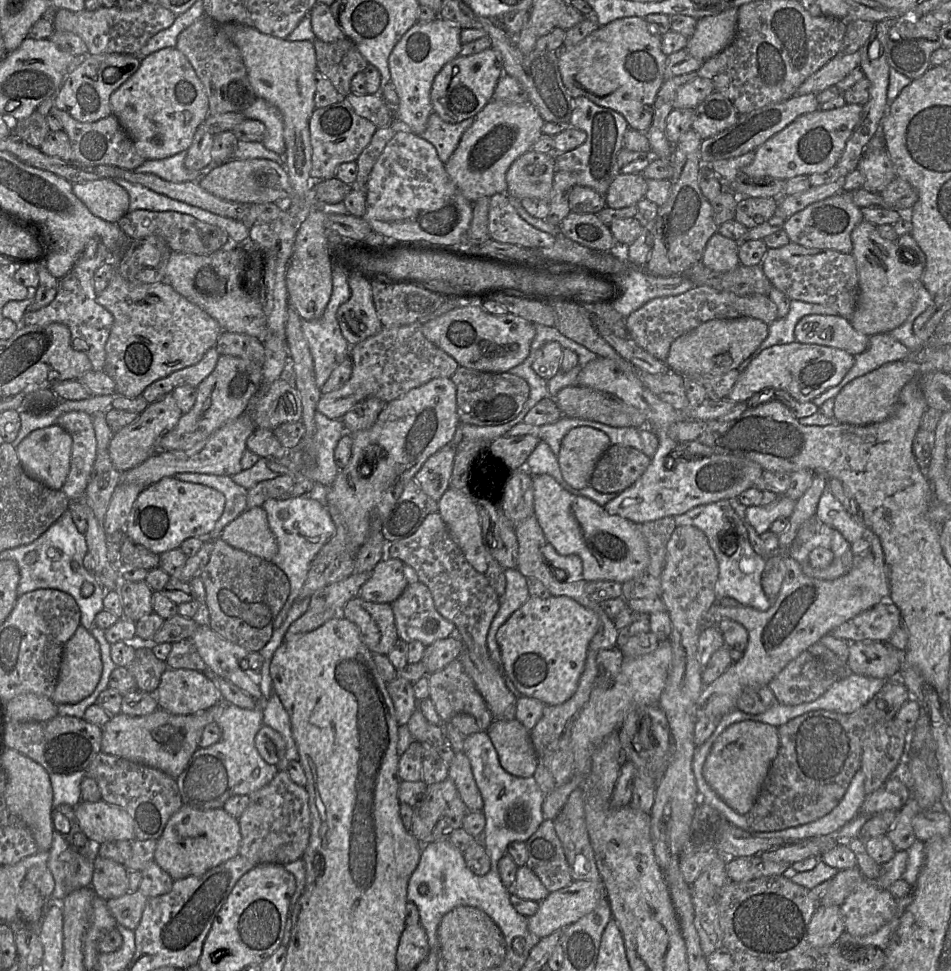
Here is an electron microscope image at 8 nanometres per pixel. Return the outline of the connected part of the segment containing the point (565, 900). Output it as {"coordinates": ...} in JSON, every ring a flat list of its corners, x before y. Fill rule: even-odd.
{"coordinates":[[573,880,570,885,549,893,540,902,538,911,533,916,527,918,528,929,539,938,544,938,558,929,565,929,593,911,604,895,603,882]]}

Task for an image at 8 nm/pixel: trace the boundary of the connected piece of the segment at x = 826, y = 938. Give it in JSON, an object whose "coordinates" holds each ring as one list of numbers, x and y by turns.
{"coordinates":[[818,906,808,925,808,941,814,947,835,943,845,931,840,906]]}

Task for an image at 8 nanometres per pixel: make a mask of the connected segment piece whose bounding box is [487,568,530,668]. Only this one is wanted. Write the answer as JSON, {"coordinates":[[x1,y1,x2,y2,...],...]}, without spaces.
{"coordinates":[[518,568,505,569,506,587,500,608,495,615,487,635,487,647,491,659,501,668,501,652,496,641,499,628,530,597,527,580]]}

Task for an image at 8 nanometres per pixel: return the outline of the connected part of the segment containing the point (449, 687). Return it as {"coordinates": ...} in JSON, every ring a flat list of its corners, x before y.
{"coordinates":[[456,659,443,669,428,674,430,699,443,721,457,714,475,717,480,731,487,731,494,718,474,681]]}

